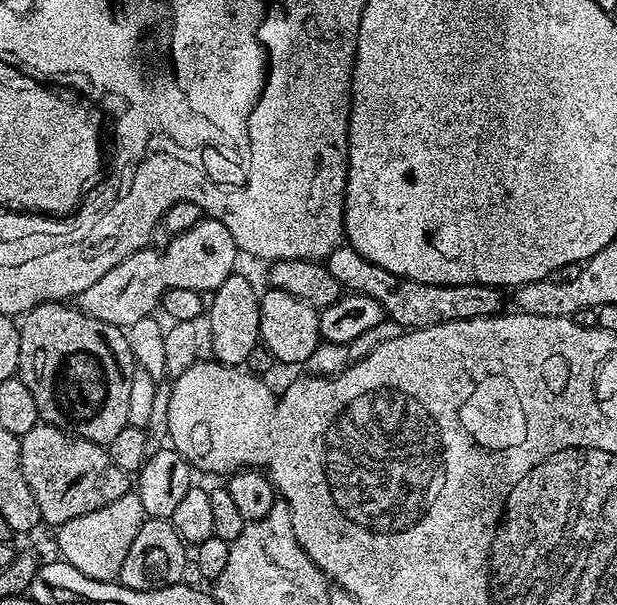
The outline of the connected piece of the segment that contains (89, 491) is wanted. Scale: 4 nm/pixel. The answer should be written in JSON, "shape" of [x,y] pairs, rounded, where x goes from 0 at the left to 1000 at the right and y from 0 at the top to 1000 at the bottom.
{"shape":[[[68,698],[57,701],[53,711],[47,711],[47,717],[34,722],[31,736],[34,737],[34,777],[41,783],[41,797],[47,797],[47,810],[53,810],[63,856],[71,868],[94,869],[118,856],[131,856],[131,850],[164,843],[164,836],[177,836],[177,830],[196,823],[209,812],[207,782],[190,777],[190,770],[183,770],[169,736],[126,726],[100,714],[97,707]]]}

